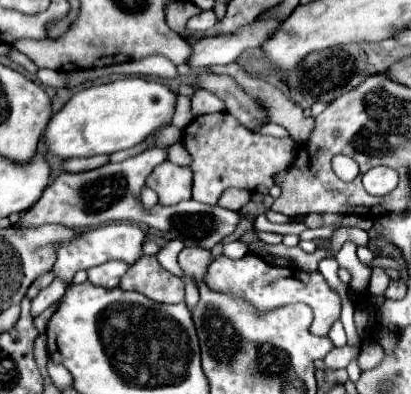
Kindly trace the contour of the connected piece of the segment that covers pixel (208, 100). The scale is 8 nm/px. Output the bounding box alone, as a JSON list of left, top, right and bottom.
[191,89,224,118]

